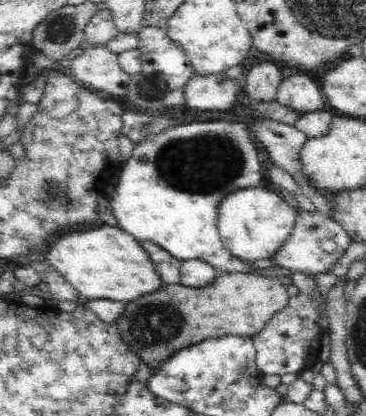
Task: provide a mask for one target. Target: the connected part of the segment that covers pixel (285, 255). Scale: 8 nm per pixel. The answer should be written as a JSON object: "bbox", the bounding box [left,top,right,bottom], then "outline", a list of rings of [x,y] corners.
{"bbox":[270,209,350,275],"outline":[[[301,209],[296,216],[295,224],[292,226],[288,238],[276,250],[276,254],[270,260],[275,262],[276,265],[288,268],[293,273],[305,272],[316,275],[320,272],[330,271],[332,264],[344,254],[350,243],[348,233],[331,216],[318,211],[310,214],[308,210]]]}

